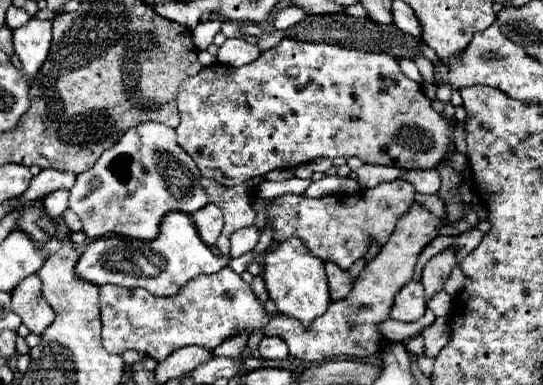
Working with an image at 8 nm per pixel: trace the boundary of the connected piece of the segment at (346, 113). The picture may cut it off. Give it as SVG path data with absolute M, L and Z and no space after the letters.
M283 38L277 48L263 52L257 60L253 60L251 64L245 64L241 68L233 68L233 66L225 66L225 64L213 64L213 66L203 68L199 74L187 78L181 84L177 102L179 102L179 116L181 116L181 124L175 130L177 144L195 160L195 164L199 166L199 170L205 178L211 178L223 186L237 186L251 178L265 176L269 170L295 168L299 164L307 164L307 162L313 162L323 156L325 158L357 156L365 164L381 164L381 166L435 168L443 160L449 144L453 144L453 132L455 132L455 120L447 120L431 108L431 100L423 94L423 90L419 88L417 82L409 80L401 72L395 58L389 58L387 54L349 50L349 48L341 48L341 46L333 46L333 44L311 44L311 42L299 42L299 40L289 40L289 38Z

